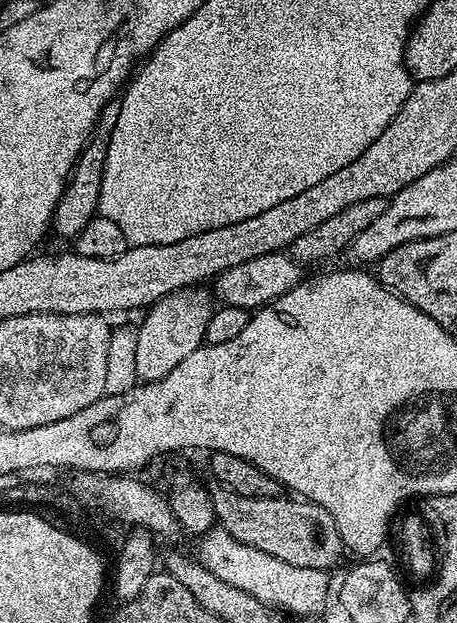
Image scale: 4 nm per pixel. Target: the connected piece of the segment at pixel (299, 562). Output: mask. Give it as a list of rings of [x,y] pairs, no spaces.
[[[219,487],[211,490],[212,510],[216,513],[216,521],[219,528],[226,530],[236,541],[246,543],[258,551],[266,551],[266,555],[274,555],[282,559],[282,563],[290,563],[294,567],[303,569],[331,570],[331,565],[340,561],[340,556],[345,556],[344,540],[330,515],[321,505],[315,505],[312,501],[293,499],[288,495],[274,497],[247,497],[246,495],[234,495],[234,491]]]

